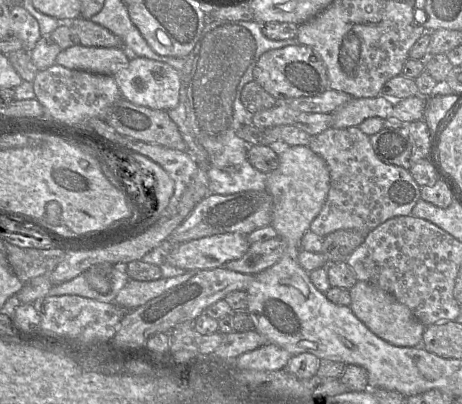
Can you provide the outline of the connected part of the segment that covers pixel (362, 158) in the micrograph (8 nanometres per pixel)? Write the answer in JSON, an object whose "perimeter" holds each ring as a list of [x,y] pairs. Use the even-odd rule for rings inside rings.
{"perimeter":[[[358,127],[328,128],[311,136],[309,148],[322,157],[329,169],[330,188],[326,201],[310,225],[315,234],[326,235],[341,229],[369,233],[388,219],[410,215],[420,199],[420,186],[401,166],[381,161],[370,141]]]}

